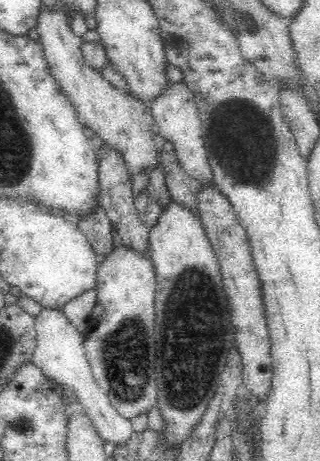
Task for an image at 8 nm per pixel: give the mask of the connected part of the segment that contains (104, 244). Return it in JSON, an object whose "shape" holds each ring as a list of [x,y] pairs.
{"shape":[[[98,206],[97,210],[87,218],[74,218],[70,214],[64,215],[67,220],[79,227],[79,230],[86,235],[92,249],[98,255],[106,255],[108,257],[114,253],[114,239],[112,238],[113,223],[108,219],[106,212],[102,206]]]}

